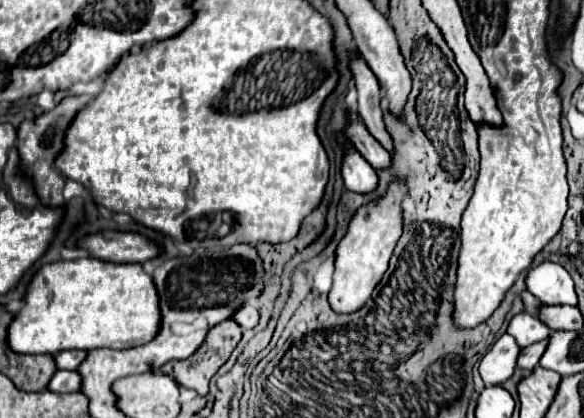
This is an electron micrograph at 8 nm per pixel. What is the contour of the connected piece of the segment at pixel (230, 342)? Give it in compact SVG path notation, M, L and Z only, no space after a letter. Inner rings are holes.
M221 321L209 329L207 341L203 341L191 357L183 361L169 361L161 371L179 381L179 387L193 389L197 395L207 395L209 379L229 359L239 339L241 327L235 321Z

